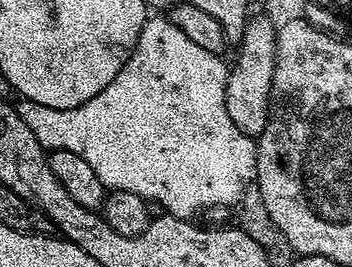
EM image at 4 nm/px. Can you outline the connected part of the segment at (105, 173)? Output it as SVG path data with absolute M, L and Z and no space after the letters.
M148 17L129 61L125 61L121 73L97 97L89 97L85 105L73 109L49 109L49 105L20 98L17 110L21 121L33 129L33 137L44 149L77 153L101 177L108 192L137 193L148 203L157 202L168 215L191 219L206 207L234 208L245 189L255 183L257 143L233 125L229 109L225 109L229 67L223 61L209 53L209 49L201 49L201 45L189 41L170 17Z

